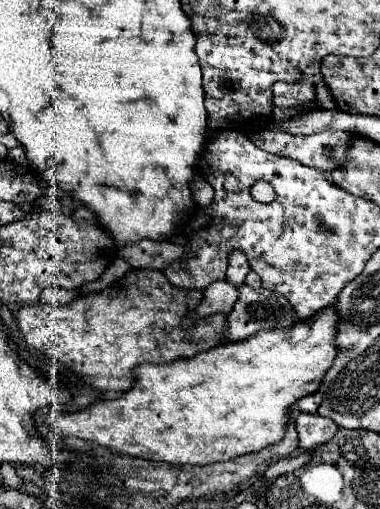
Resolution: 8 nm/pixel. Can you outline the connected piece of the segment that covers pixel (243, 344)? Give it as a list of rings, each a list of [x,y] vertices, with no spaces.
[[[328,305],[314,313],[314,317],[294,323],[290,329],[262,331],[170,365],[138,365],[136,383],[124,397],[96,403],[78,413],[50,413],[50,423],[66,437],[94,441],[132,457],[174,465],[206,465],[254,453],[282,441],[294,403],[320,389],[326,369],[330,369],[338,355],[338,343],[334,341],[338,321],[338,307]]]

